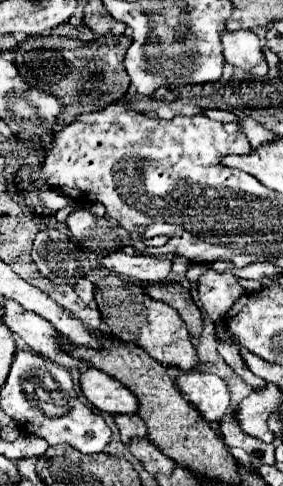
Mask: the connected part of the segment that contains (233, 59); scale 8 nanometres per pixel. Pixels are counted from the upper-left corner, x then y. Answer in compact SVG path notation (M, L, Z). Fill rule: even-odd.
M236 30L236 32L224 32L222 36L224 44L224 58L228 64L242 68L242 70L252 70L264 60L260 40L256 34L250 30Z

